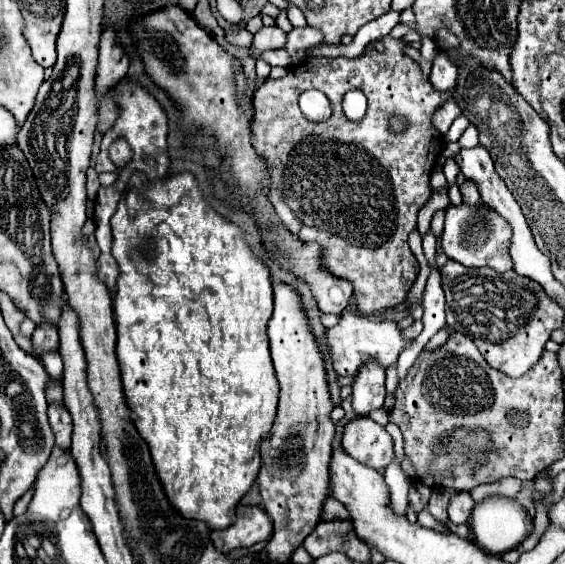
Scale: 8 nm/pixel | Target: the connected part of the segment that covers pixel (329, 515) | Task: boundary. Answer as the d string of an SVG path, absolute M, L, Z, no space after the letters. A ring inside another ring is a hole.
M327 496L321 508L321 520L351 520L351 516L349 510L337 498Z

